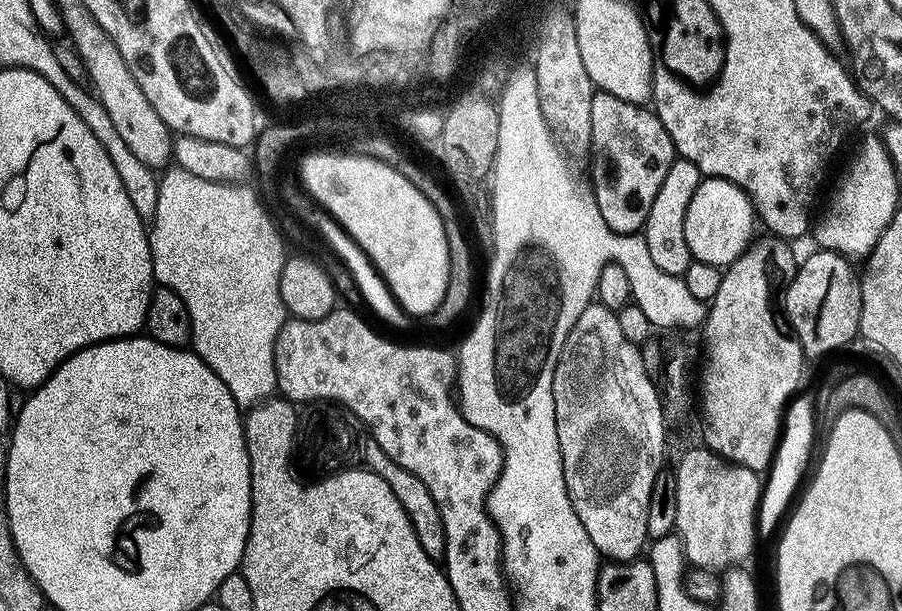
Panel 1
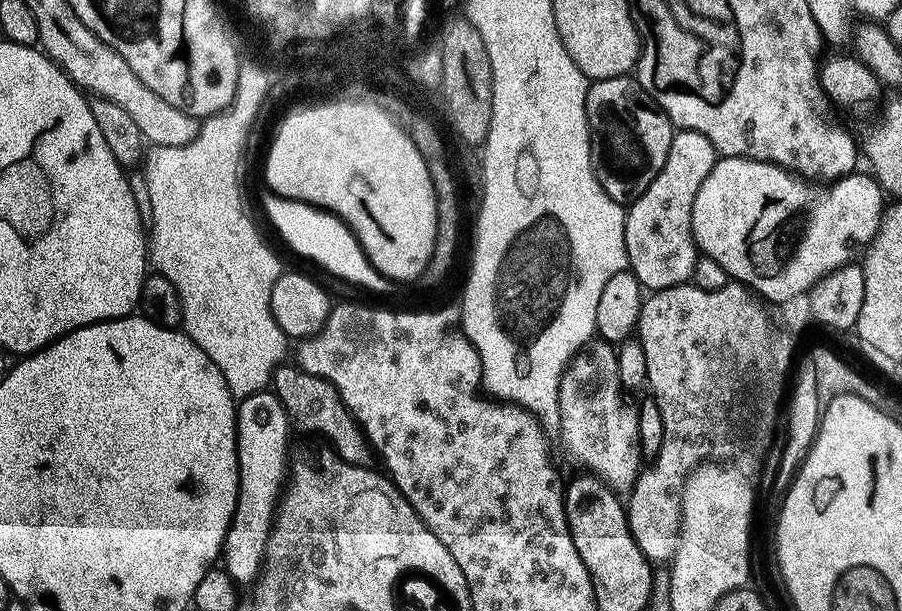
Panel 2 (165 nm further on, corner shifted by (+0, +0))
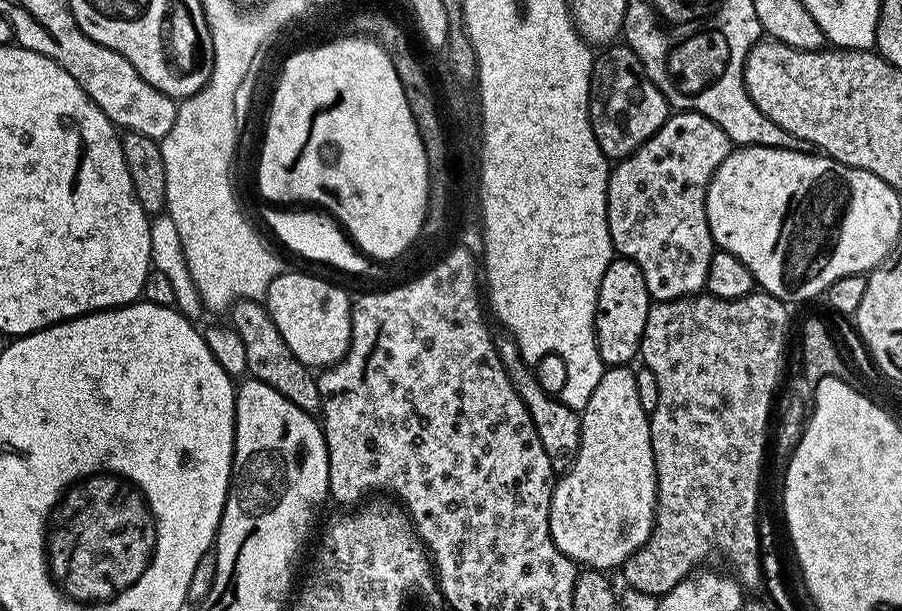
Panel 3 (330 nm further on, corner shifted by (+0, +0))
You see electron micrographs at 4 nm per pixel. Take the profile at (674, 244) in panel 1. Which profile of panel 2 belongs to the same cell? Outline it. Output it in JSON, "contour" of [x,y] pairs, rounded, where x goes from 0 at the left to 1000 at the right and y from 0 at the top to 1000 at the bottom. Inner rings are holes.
{"contour":[[[751,214],[743,232],[743,252],[738,252],[738,272],[734,272],[729,291],[725,291],[725,298],[721,298],[721,304],[716,304],[714,316],[702,334],[695,336],[692,381],[694,383],[696,439],[707,455],[711,473],[725,480],[766,460],[769,429],[774,417],[772,391],[767,386],[769,324],[774,318],[778,298],[783,298],[795,260],[795,245],[787,232],[787,226],[783,226],[783,219]]]}

